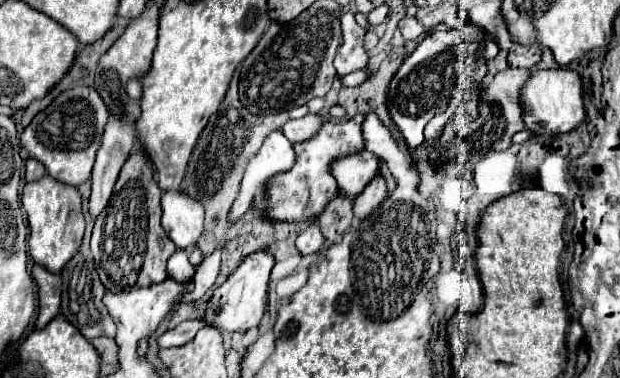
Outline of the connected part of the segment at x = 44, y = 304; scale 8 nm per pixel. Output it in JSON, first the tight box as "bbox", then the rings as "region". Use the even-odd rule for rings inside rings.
{"bbox":[31,264,61,328],"region":[[[33,264],[31,274],[37,282],[37,300],[39,300],[39,312],[37,312],[35,324],[37,324],[37,328],[45,328],[47,322],[59,314],[61,278],[59,278],[59,274],[53,274],[39,264]]]}

